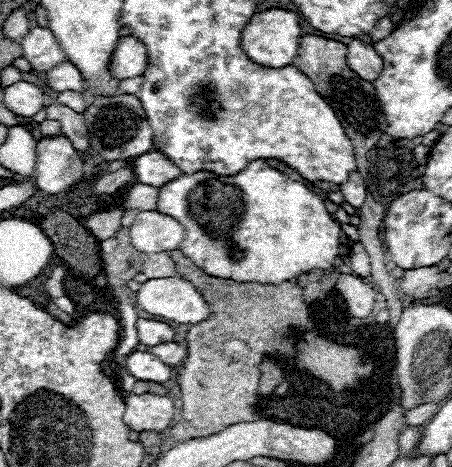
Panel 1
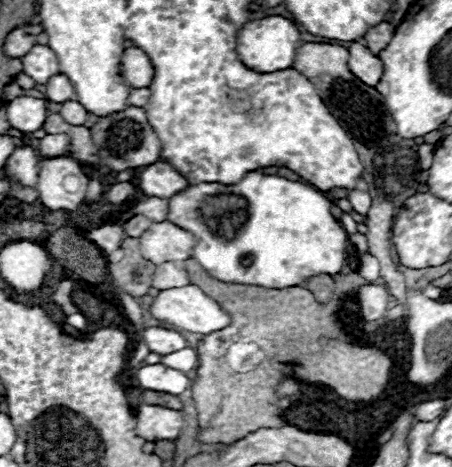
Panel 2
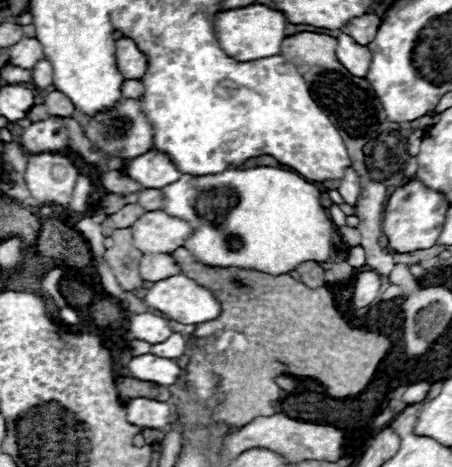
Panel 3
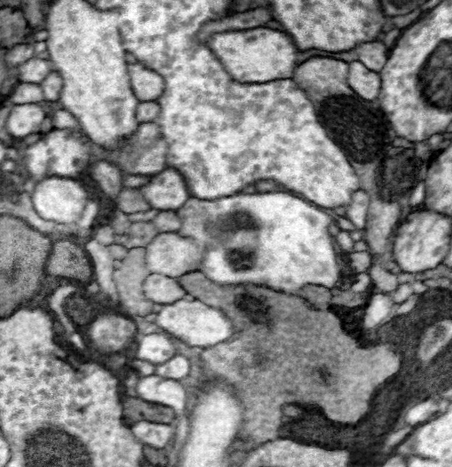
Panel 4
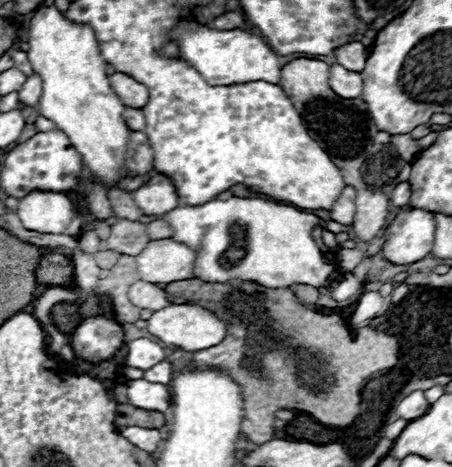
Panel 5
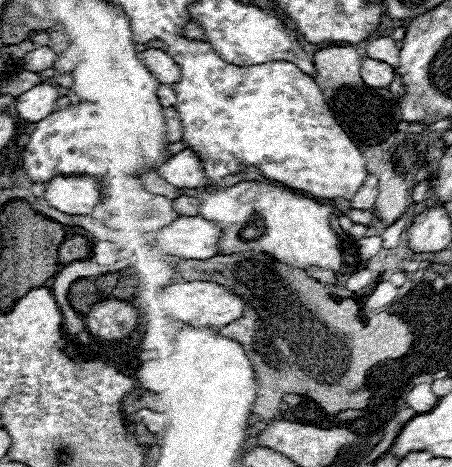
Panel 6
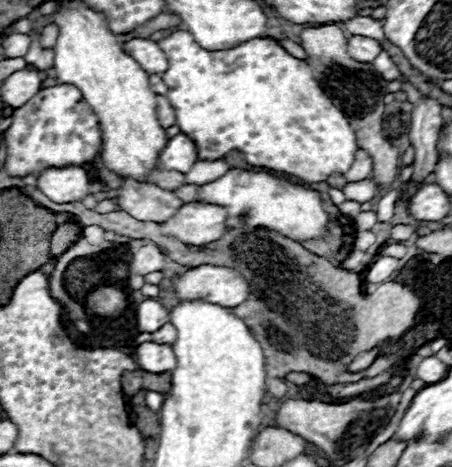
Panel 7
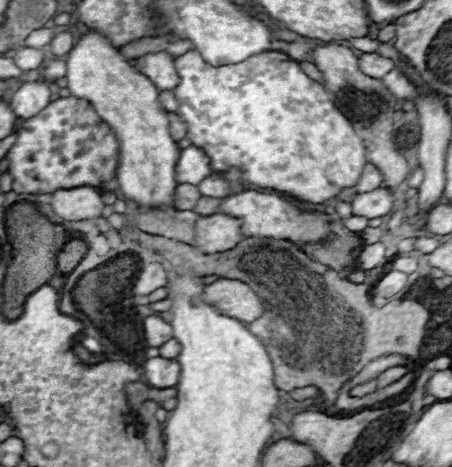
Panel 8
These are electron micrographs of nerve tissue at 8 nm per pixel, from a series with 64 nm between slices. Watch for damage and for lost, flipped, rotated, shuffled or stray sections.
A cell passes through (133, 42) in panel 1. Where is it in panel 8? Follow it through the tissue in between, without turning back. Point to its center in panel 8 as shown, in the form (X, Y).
(159, 67)

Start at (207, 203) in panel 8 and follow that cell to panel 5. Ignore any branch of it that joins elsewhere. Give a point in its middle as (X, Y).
(160, 229)

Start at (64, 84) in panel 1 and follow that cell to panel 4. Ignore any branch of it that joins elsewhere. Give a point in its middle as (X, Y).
(51, 87)

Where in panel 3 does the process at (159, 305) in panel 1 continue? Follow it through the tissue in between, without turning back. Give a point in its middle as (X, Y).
(180, 298)

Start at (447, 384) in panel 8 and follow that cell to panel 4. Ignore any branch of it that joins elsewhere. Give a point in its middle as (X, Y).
(426, 409)

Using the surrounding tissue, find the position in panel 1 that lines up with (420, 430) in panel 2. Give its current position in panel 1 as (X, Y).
(407, 428)

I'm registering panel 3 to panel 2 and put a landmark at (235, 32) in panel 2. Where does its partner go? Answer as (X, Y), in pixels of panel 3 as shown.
(221, 22)

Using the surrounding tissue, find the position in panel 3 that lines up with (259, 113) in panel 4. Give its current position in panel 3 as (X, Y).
(250, 90)

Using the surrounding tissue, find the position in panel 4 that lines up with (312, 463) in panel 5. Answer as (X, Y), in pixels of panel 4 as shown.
(320, 461)

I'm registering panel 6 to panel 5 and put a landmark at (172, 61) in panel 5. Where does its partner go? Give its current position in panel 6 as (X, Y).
(203, 40)

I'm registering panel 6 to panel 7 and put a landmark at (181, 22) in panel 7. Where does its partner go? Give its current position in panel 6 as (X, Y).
(198, 34)

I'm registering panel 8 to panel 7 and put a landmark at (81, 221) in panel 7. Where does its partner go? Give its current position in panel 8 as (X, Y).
(89, 236)

